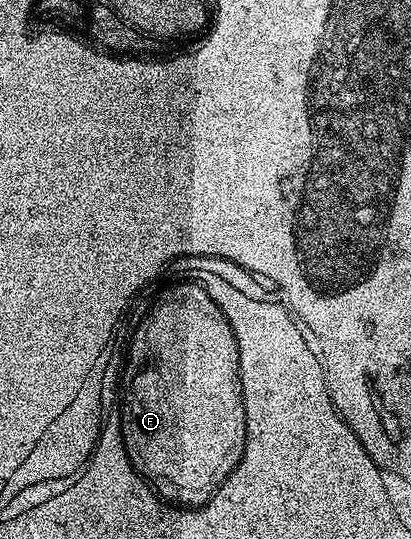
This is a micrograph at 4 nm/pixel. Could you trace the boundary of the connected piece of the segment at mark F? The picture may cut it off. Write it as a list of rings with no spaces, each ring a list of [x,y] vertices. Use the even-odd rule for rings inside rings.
[[[199,283],[192,285],[172,285],[168,293],[158,300],[152,310],[140,321],[140,326],[132,333],[132,342],[128,345],[128,362],[124,365],[124,402],[118,406],[120,414],[120,434],[124,440],[124,450],[130,459],[130,463],[136,468],[136,472],[164,498],[165,501],[181,507],[201,506],[206,504],[211,497],[222,487],[225,479],[232,474],[234,467],[242,459],[242,451],[246,447],[246,411],[244,410],[244,396],[242,395],[242,383],[240,382],[240,352],[238,351],[238,339],[234,339],[234,331],[226,319],[226,315],[210,299],[210,295]],[[180,473],[184,473],[184,481],[192,485],[192,493],[184,490],[180,482]]]

